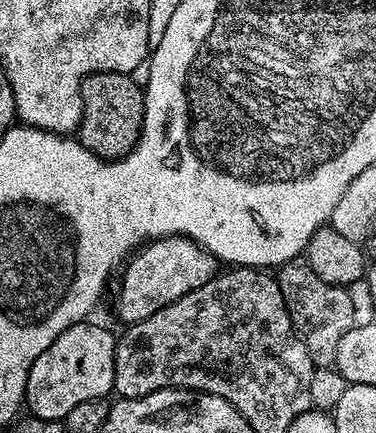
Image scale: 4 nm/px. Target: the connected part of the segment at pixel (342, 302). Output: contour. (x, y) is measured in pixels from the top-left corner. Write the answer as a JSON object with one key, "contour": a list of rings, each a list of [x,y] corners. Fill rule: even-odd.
{"contour":[[[304,259],[287,261],[285,265],[279,266],[278,280],[286,311],[293,327],[306,343],[306,351],[310,351],[313,366],[335,366],[338,343],[342,340],[342,335],[346,335],[346,331],[350,331],[350,327],[354,325],[354,308],[347,288],[326,283],[326,279],[318,279],[318,275],[314,275]]]}

